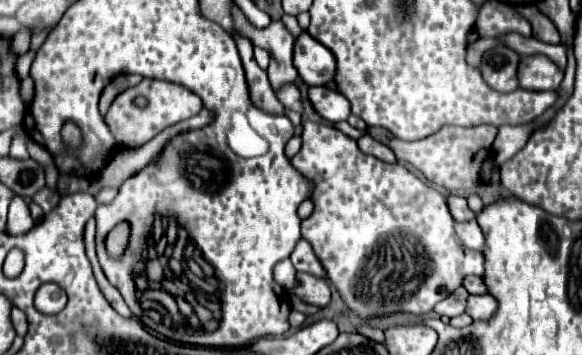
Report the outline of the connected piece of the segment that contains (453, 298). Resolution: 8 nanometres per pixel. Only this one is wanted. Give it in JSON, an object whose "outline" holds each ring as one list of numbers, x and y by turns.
{"outline":[[459,287,459,291,453,291,453,295,445,297,441,303,437,303,437,307,433,309,437,315,447,315,447,317,457,317,465,311,465,305,467,305,467,297,469,293]]}

